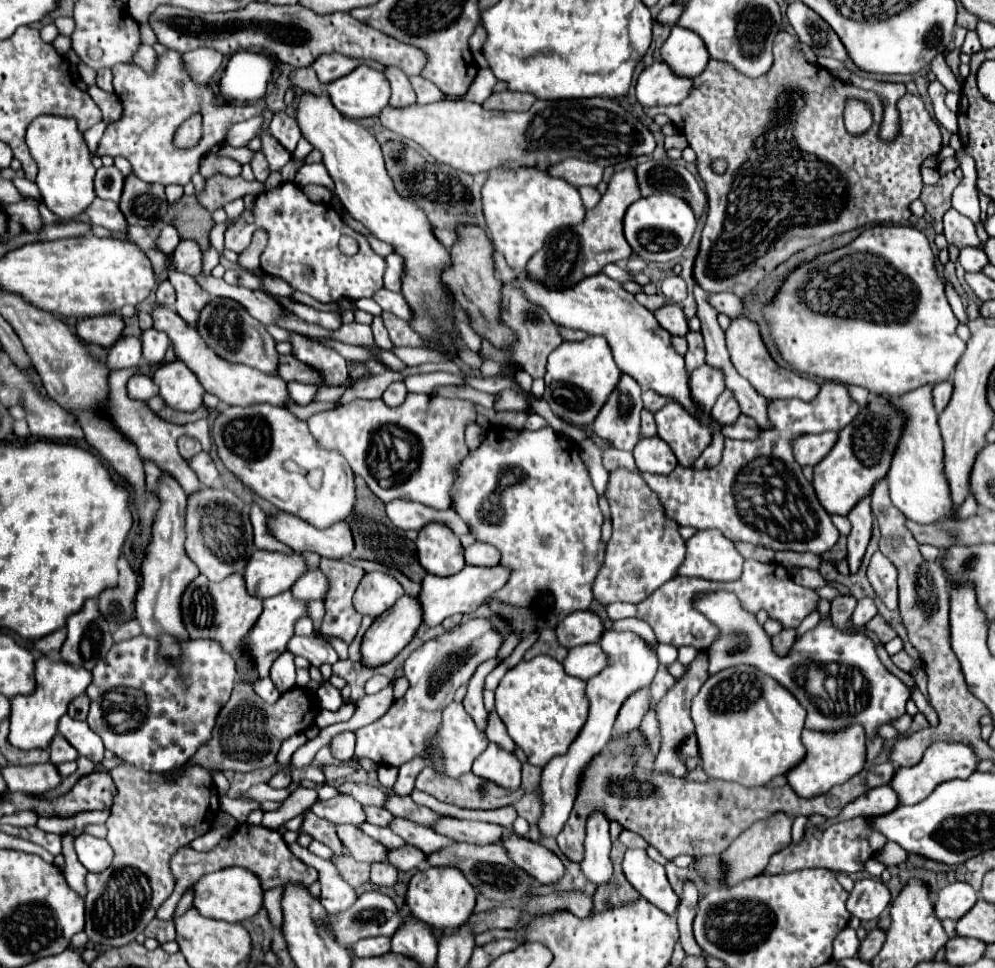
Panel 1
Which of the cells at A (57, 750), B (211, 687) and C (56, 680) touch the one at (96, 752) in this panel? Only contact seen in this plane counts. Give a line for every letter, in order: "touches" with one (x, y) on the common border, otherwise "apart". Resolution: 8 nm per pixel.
A: touches (69, 743)
B: touches (96, 734)
C: touches (58, 721)

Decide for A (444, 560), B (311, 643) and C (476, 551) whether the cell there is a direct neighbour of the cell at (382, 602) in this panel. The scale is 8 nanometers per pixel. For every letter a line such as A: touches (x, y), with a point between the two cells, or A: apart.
A: apart
B: apart
C: apart

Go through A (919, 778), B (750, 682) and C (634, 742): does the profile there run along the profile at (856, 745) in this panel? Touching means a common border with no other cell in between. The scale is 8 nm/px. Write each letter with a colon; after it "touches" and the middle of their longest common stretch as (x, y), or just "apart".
A: apart
B: touches (805, 753)
C: touches (823, 792)

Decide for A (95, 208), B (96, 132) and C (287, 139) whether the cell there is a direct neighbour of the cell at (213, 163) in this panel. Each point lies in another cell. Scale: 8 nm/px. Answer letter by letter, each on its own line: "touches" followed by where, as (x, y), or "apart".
A: apart
B: apart
C: apart

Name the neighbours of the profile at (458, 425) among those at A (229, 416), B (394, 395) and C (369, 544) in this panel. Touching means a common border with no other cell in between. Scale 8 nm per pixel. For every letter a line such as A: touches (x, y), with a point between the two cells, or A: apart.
A: touches (329, 448)
B: touches (391, 406)
C: touches (369, 488)

